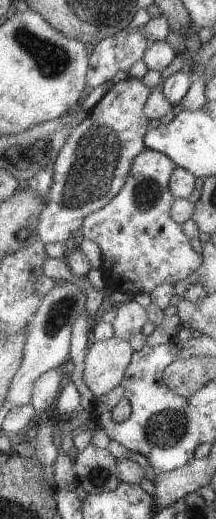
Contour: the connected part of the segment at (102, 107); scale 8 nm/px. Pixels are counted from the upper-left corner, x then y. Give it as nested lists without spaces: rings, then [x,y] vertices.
[[[126,77],[110,86],[105,94],[86,112],[84,120],[76,126],[70,136],[66,138],[64,146],[58,150],[58,154],[54,159],[52,166],[52,178],[50,188],[48,188],[48,202],[40,211],[38,224],[34,230],[33,238],[42,241],[43,244],[52,242],[68,244],[68,240],[80,239],[80,224],[82,220],[92,214],[95,210],[104,208],[124,186],[128,169],[132,159],[138,152],[145,148],[143,145],[143,136],[146,134],[148,120],[142,108],[151,88],[147,88],[142,84],[141,78]]]

